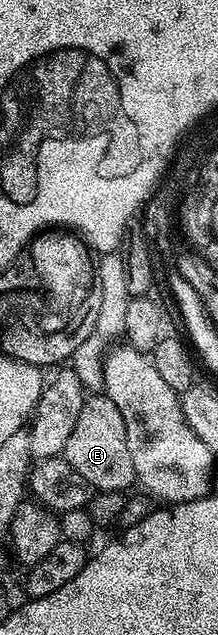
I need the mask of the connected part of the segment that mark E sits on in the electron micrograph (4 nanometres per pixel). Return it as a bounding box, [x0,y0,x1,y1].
[64,394,136,492]

